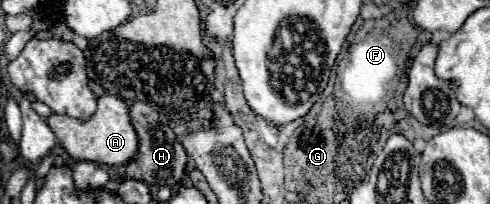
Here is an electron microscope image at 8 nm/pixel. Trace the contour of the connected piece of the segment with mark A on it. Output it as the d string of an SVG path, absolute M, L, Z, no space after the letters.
M102 95L98 99L96 113L88 121L72 119L68 115L50 115L46 123L56 133L62 147L76 161L86 159L86 161L106 163L106 165L126 165L138 153L138 137L130 121L128 105L120 97L114 97L114 95Z

